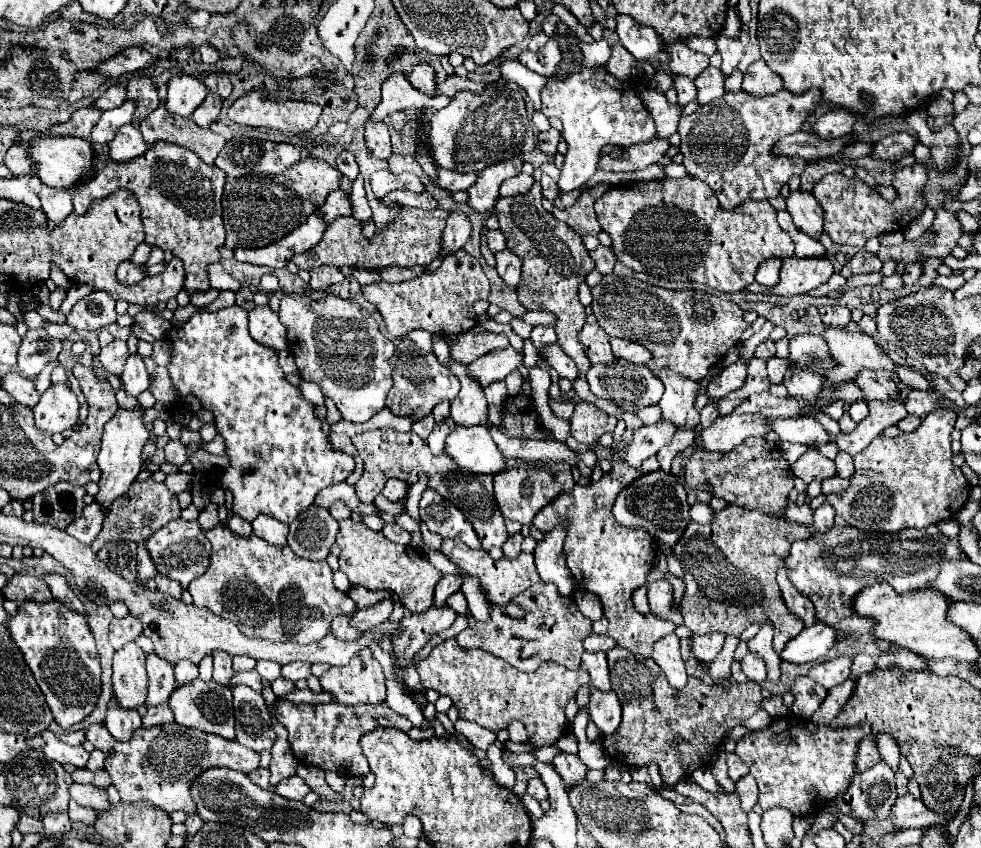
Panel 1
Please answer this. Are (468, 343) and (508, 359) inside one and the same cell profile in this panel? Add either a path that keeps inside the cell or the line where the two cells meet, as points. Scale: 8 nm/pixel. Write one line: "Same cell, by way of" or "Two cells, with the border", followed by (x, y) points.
Two cells, with the border (467, 366), (469, 364), (472, 364), (474, 361), (477, 361), (481, 356), (487, 354), (487, 352), (504, 350), (505, 348), (508, 348), (510, 346)

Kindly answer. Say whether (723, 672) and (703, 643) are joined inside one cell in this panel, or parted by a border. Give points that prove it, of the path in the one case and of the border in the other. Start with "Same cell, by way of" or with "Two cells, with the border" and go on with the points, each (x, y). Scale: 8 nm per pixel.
Two cells, with the border (709, 664), (712, 663), (718, 656), (718, 654), (721, 652), (724, 645), (724, 641), (726, 639), (726, 635)

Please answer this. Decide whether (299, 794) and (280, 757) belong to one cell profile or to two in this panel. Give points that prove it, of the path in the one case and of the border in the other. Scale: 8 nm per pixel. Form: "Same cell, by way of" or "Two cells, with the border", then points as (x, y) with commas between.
Two cells, with the border (272, 787), (275, 787), (279, 782), (281, 782), (281, 780), (289, 778), (289, 776), (296, 775)

